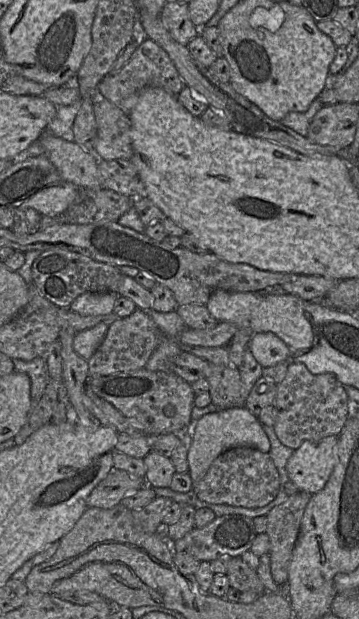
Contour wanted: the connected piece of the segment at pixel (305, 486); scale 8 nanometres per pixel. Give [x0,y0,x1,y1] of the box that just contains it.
[286,436,338,494]

